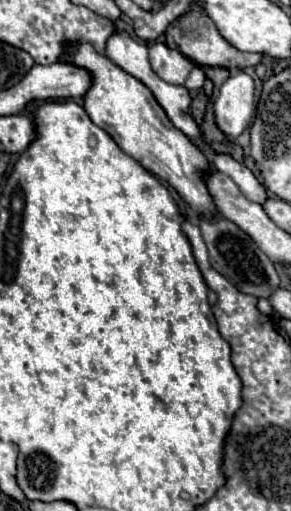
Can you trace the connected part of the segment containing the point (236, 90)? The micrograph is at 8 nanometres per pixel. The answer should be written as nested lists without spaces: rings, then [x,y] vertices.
[[[247,72],[229,76],[215,100],[217,126],[229,136],[237,138],[253,120],[255,114],[255,82]]]

